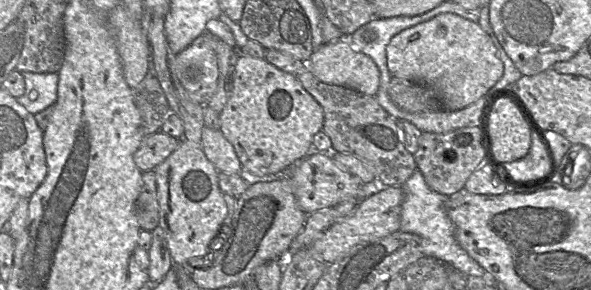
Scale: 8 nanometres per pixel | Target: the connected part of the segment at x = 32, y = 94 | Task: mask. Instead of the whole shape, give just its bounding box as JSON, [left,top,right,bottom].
[16,72,58,114]

